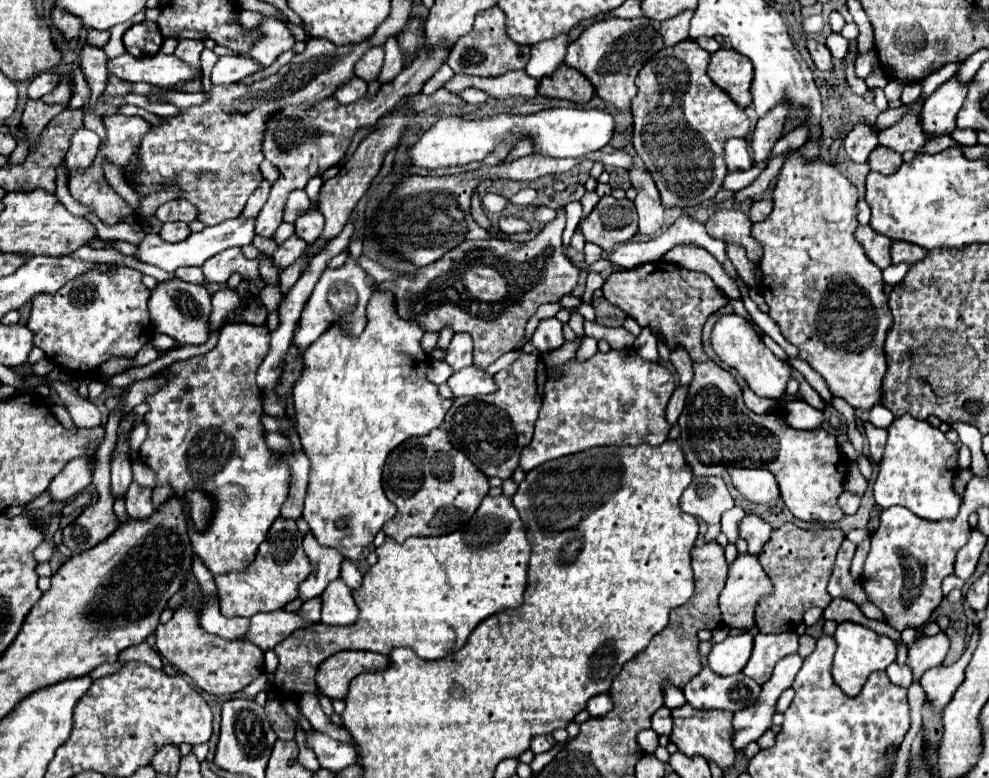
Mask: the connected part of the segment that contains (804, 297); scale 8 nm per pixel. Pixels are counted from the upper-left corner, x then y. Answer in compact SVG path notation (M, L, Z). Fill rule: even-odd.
M788 151L786 153L786 163L778 175L778 183L774 187L774 211L760 223L754 223L752 225L752 237L762 245L762 251L764 251L764 257L760 261L760 269L762 269L762 285L760 285L760 293L764 295L766 299L766 305L770 307L770 317L772 321L780 327L782 335L786 341L790 341L792 345L796 345L800 349L800 359L808 361L810 367L814 371L818 371L822 375L822 379L826 381L828 389L832 395L836 397L842 397L844 401L848 401L854 409L872 409L876 403L880 403L882 399L882 379L884 379L884 373L886 373L886 355L884 355L884 341L886 341L886 335L888 335L888 327L892 327L892 313L888 309L888 297L884 293L884 281L882 281L882 271L880 267L876 267L866 255L864 255L864 249L856 243L854 239L854 231L858 227L858 209L856 209L856 201L858 201L858 191L856 187L836 169L832 167L828 161L822 161L822 159L802 159L798 155L798 151Z

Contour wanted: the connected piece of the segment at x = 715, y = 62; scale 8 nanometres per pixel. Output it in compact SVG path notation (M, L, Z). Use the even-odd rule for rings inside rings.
M718 49L710 57L708 77L724 89L740 107L748 107L752 103L750 83L752 83L752 63L744 59L738 51Z

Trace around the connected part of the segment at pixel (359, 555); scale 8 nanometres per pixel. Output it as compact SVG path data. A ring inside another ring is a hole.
M380 283L372 287L366 319L368 323L358 337L352 333L346 335L342 321L332 323L332 327L304 351L300 379L294 383L292 391L300 443L310 459L310 483L302 517L308 521L320 545L334 547L350 559L366 559L374 535L396 515L396 507L382 491L382 467L388 453L408 437L422 437L440 427L452 407L452 399L444 399L438 387L426 377L430 357L420 343L424 327L400 319L400 315L396 315L396 303L392 303L392 291L384 291Z

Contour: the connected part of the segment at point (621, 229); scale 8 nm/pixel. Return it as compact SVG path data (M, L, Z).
M612 195L602 197L592 213L578 223L578 231L588 243L610 251L616 245L630 241L638 233L634 203L628 199L616 199Z

